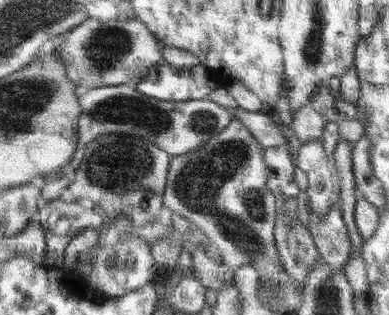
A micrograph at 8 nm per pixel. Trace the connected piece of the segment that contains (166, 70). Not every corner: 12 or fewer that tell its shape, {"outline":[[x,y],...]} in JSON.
{"outline":[[161,60],[136,88],[162,100],[207,98],[217,88],[201,64]]}

